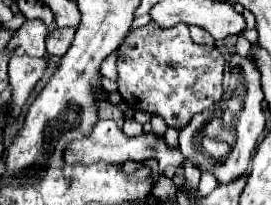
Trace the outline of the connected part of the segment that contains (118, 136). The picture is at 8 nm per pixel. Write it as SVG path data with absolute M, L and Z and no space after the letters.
M99 120L95 124L93 132L89 132L89 136L67 144L67 148L63 150L63 160L65 160L65 164L83 164L83 166L95 164L95 162L125 164L125 162L155 160L155 162L159 162L161 170L165 170L167 166L181 166L185 162L185 158L181 156L179 150L169 150L165 146L165 142L161 138L157 138L155 134L141 134L137 138L127 138L113 120Z

